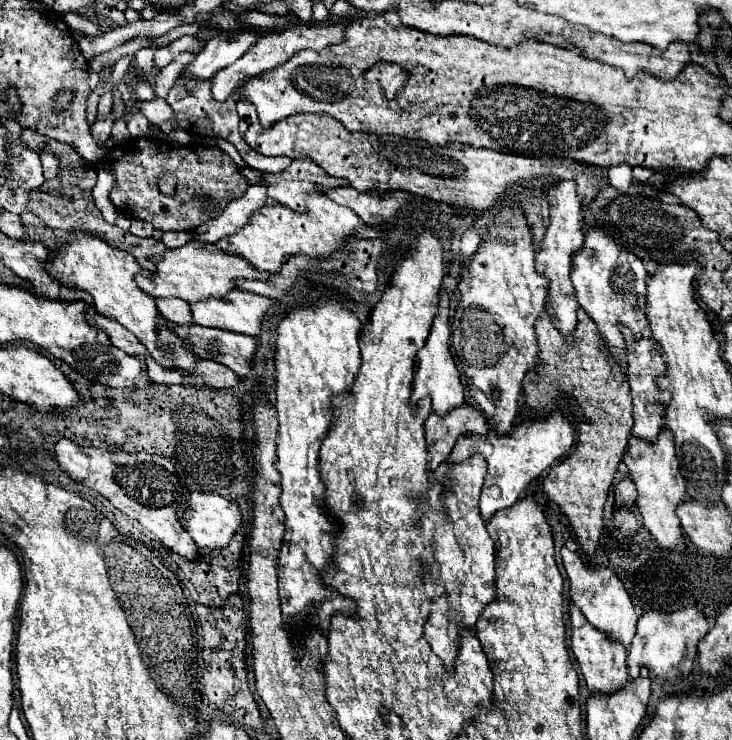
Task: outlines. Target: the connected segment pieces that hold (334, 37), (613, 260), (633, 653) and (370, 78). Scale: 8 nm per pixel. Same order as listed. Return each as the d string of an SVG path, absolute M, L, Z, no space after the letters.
M294 24L278 34L266 34L258 40L256 46L252 46L252 50L248 50L238 62L234 62L232 66L228 66L226 70L220 70L214 74L212 78L212 94L218 102L226 100L232 90L242 84L244 78L248 76L256 76L260 74L262 70L270 70L270 68L276 68L280 64L284 64L292 54L296 54L298 50L304 50L304 48L312 48L312 50L322 50L326 46L332 46L334 42L342 42L342 34L344 34L344 24L334 24L334 26L328 26L328 24L320 24L320 26L304 26L304 24Z
M602 226L588 228L582 248L574 254L572 284L576 290L578 304L598 324L600 334L608 342L608 350L618 358L626 356L624 354L626 344L618 330L618 324L626 324L636 334L636 338L642 338L642 332L648 326L646 278L648 272L632 248L622 246L620 240L614 238L612 232L604 232Z
M684 606L674 612L644 612L636 624L636 636L628 650L628 674L636 678L642 666L650 668L654 676L664 680L676 680L688 674L694 664L696 644L706 636L706 632L708 622L704 614L700 614L700 610L696 610L694 606Z
M376 64L372 70L366 72L366 82L378 82L388 98L394 98L396 92L406 82L406 72L398 64Z

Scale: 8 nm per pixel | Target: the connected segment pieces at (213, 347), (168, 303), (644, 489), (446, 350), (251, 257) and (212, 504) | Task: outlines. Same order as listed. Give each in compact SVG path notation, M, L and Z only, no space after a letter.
M170 324L170 330L176 332L184 346L190 348L198 358L214 360L234 370L238 376L246 376L250 372L250 362L256 352L256 338L234 334L230 330L206 328L198 324Z
M154 298L154 300L156 300L156 308L164 320L178 322L178 324L192 322L188 304L184 300L176 300L176 298Z
M662 426L656 440L648 442L636 436L630 436L628 450L622 458L622 462L628 466L628 474L632 482L636 484L638 492L638 508L642 514L644 526L650 530L650 534L656 538L656 542L662 548L674 548L682 544L682 528L680 518L676 516L676 506L686 498L686 482L680 474L680 464L674 452L674 434L666 426Z
M442 292L442 296L440 296L440 316L436 316L424 348L416 354L416 374L414 374L414 386L412 386L414 388L412 390L412 404L430 396L432 398L432 410L436 414L446 414L448 410L458 408L464 402L462 378L460 378L460 372L454 364L454 358L450 354L450 346L448 346L448 338L450 338L448 320L450 320L450 298L448 298L446 292Z
M310 194L306 198L306 212L294 212L292 208L282 204L266 204L250 216L248 224L244 224L232 236L218 240L216 246L228 254L246 258L254 268L262 272L278 272L286 254L304 252L312 258L330 256L338 250L342 254L348 254L348 250L344 250L348 232L358 228L360 222L362 220L350 208L342 208L322 194Z
M192 492L190 498L178 506L178 518L198 548L214 550L214 548L226 548L226 544L232 540L234 532L240 528L242 514L240 514L238 506L234 506L234 502L222 498L220 494Z

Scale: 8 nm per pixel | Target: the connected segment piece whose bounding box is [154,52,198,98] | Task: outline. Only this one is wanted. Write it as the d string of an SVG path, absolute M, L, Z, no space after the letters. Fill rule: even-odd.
M184 52L184 54L180 54L180 58L172 60L170 66L162 68L156 74L156 78L154 78L154 92L156 92L158 98L166 98L168 96L168 90L174 86L176 78L180 76L180 70L184 70L192 62L192 58L196 58L196 54L198 52Z

